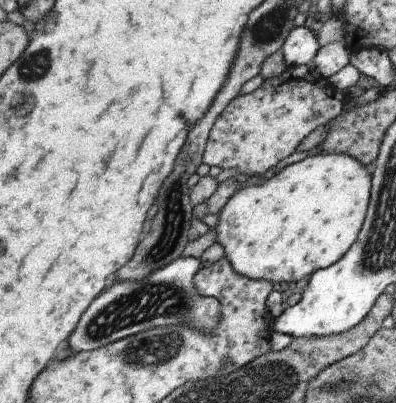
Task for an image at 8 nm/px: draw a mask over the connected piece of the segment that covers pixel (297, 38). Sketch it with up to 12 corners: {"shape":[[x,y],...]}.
{"shape":[[294,27],[281,49],[286,66],[305,65],[320,48],[310,28]]}

